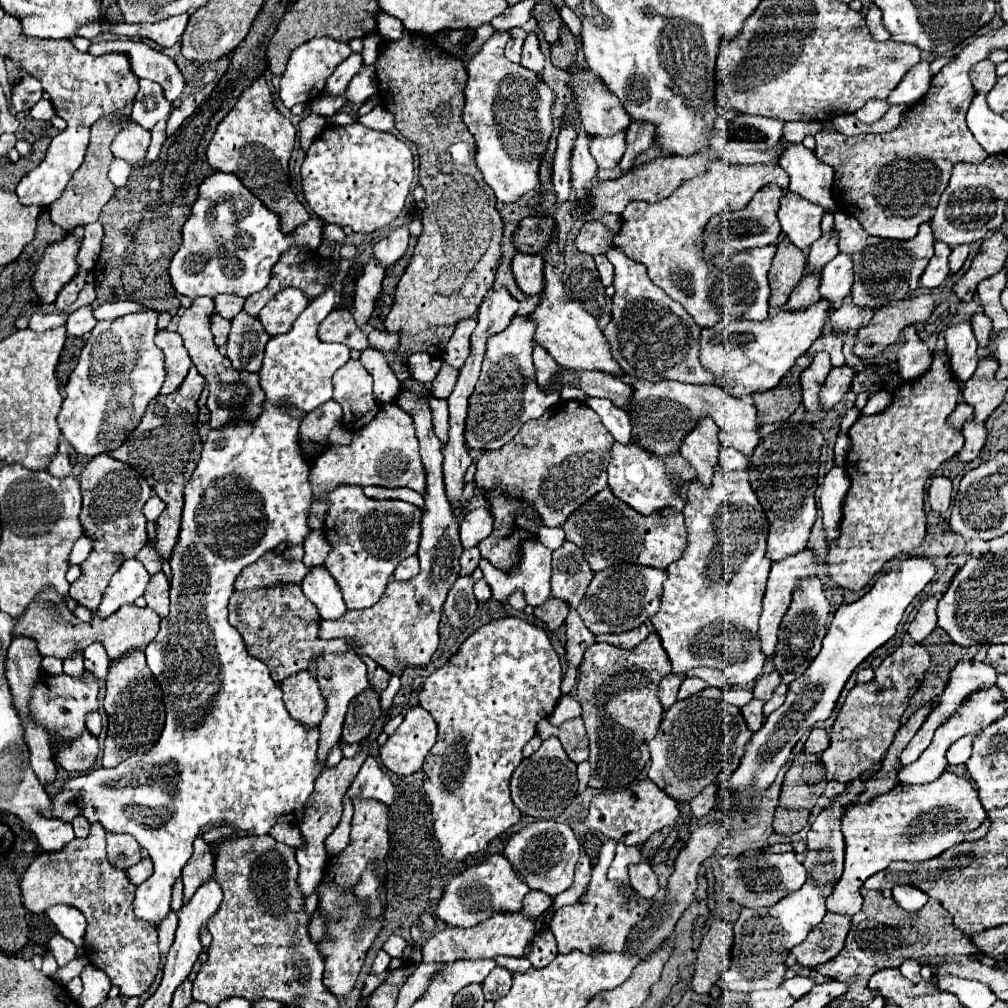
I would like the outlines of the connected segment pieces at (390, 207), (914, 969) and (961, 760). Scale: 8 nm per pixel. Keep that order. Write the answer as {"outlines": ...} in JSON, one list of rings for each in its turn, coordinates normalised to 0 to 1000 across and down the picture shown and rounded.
{"outlines":[[[[357,121],[347,125],[325,125],[306,147],[300,165],[300,188],[306,204],[323,220],[347,226],[349,230],[371,230],[395,216],[411,177],[411,155],[397,137],[369,129]]],[[[897,952],[895,958],[893,958],[893,964],[903,972],[903,974],[915,974],[915,966],[913,966],[913,954],[907,954],[907,952]]],[[[960,728],[960,730],[954,730],[950,736],[946,736],[938,746],[940,758],[958,758],[958,754],[962,752],[962,746],[964,746],[966,732],[968,732],[966,728]]]]}

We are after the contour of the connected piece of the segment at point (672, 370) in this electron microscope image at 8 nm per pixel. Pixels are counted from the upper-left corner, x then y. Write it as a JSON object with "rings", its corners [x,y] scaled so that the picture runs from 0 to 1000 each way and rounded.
{"rings":[[[607,240],[599,254],[609,262],[611,268],[607,317],[599,325],[599,331],[605,339],[607,353],[617,367],[645,379],[663,375],[683,381],[708,381],[708,373],[692,359],[694,325],[685,312],[673,300],[663,296],[653,284],[649,284],[641,272],[641,264],[621,256],[615,244]]]}

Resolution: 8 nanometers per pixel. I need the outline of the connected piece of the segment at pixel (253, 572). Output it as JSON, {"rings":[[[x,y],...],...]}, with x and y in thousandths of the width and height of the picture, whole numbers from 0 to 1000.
{"rings":[[[264,548],[256,558],[240,565],[232,581],[234,585],[250,585],[250,583],[268,583],[272,581],[272,577],[298,579],[306,567],[308,563],[304,563],[300,558],[286,558],[282,552],[274,548]]]}

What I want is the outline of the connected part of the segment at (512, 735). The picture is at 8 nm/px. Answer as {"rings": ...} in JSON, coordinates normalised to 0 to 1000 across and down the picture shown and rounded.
{"rings":[[[494,613],[494,615],[488,615],[476,623],[472,623],[454,643],[454,647],[450,651],[446,651],[446,655],[435,663],[431,669],[427,669],[421,679],[419,679],[419,685],[415,688],[417,692],[417,700],[421,704],[427,706],[427,710],[431,712],[431,716],[435,718],[435,732],[433,732],[433,738],[431,742],[427,744],[427,748],[423,750],[421,754],[421,784],[427,792],[427,802],[429,802],[429,821],[431,821],[431,829],[433,833],[437,835],[437,847],[442,851],[442,853],[452,853],[452,855],[458,855],[462,853],[462,849],[466,847],[474,847],[474,845],[480,845],[484,841],[484,837],[494,831],[498,825],[502,825],[504,821],[508,821],[510,817],[516,815],[518,812],[518,806],[510,800],[508,792],[506,792],[506,770],[508,766],[512,764],[512,760],[518,756],[518,742],[520,738],[532,728],[532,716],[538,714],[538,712],[544,712],[548,706],[550,706],[550,700],[554,696],[554,692],[558,690],[556,687],[556,677],[558,677],[558,661],[556,661],[556,651],[552,649],[552,645],[548,643],[548,637],[542,629],[540,623],[532,621],[532,619],[526,619],[522,615],[516,615],[516,613]]]}

